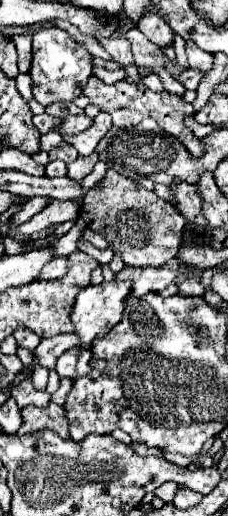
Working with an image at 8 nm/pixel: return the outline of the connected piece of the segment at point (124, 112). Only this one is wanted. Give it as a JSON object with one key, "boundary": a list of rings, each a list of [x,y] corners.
{"boundary":[[[90,76],[86,86],[84,86],[84,96],[88,96],[92,104],[100,106],[100,110],[108,112],[111,116],[112,124],[118,128],[124,130],[126,128],[134,128],[143,118],[149,116],[160,124],[162,130],[166,130],[166,132],[174,134],[178,140],[182,140],[182,144],[190,150],[190,154],[194,154],[194,156],[202,154],[202,142],[184,126],[184,116],[194,114],[192,104],[186,104],[180,96],[176,96],[172,92],[166,92],[166,90],[152,92],[142,82],[132,82],[130,84],[130,82],[124,82],[124,80],[108,86],[108,84],[100,82],[96,76]]]}

